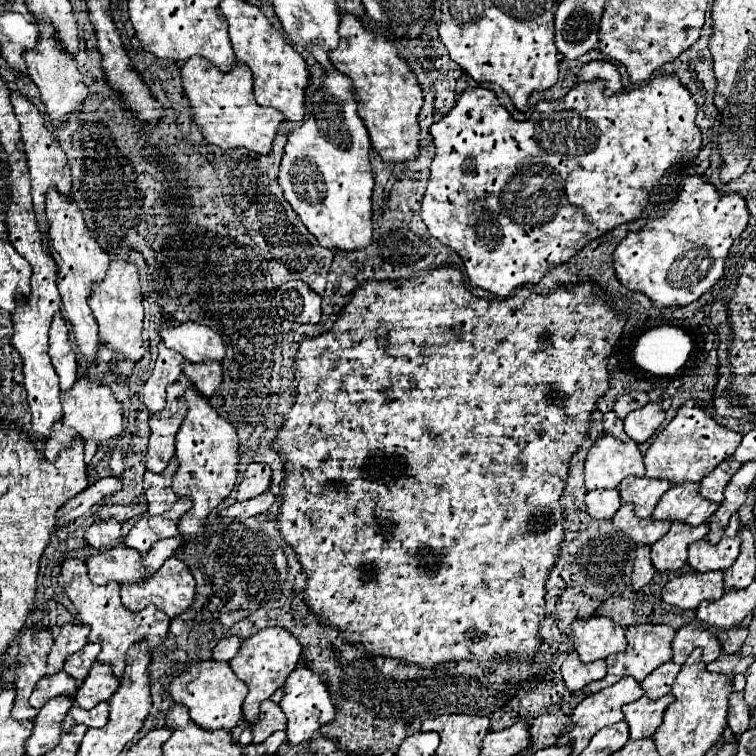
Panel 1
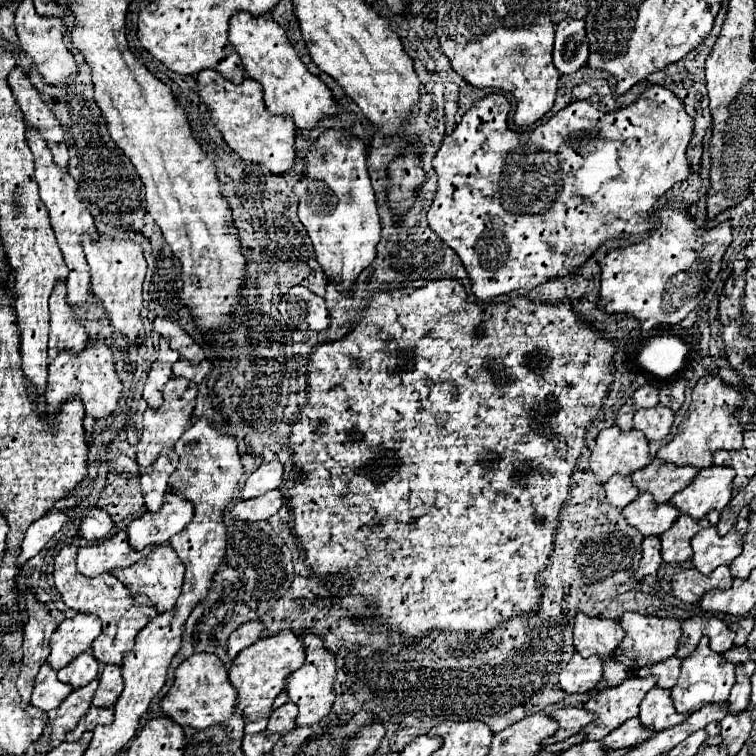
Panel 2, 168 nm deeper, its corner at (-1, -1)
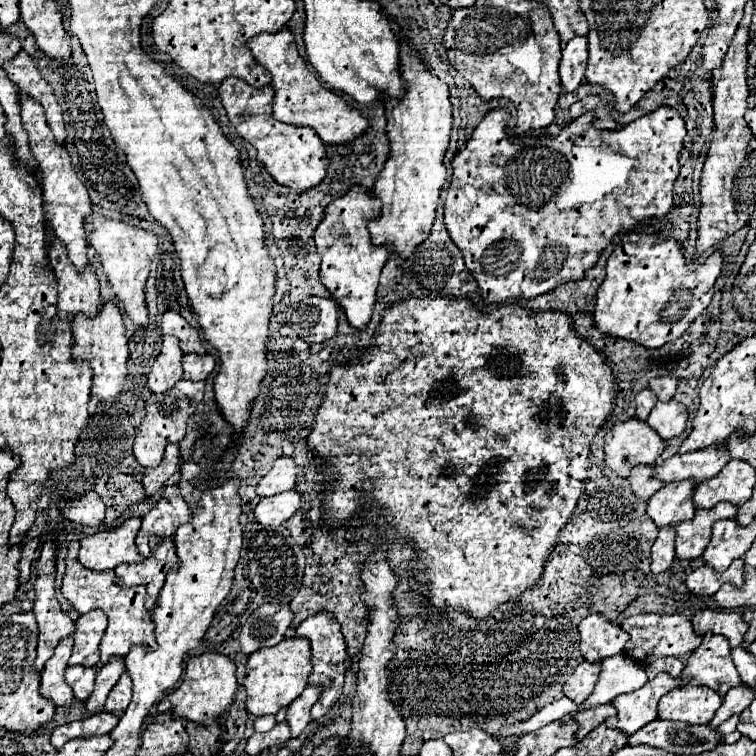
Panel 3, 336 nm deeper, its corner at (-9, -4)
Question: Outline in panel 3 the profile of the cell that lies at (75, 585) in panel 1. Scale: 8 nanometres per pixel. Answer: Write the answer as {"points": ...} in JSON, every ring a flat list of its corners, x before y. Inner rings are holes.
{"points":[[78,542,68,544,68,554,66,554,66,572,62,578,62,594,70,600,76,612,80,615,90,612,90,610,102,610,108,616,108,630,106,638,100,644,102,650,102,664,110,662,110,658,124,658,126,652,132,646,144,646,144,648,154,648,154,622,152,614,146,610,144,600,146,600,146,588,144,586,132,586,124,588,114,582,114,570,106,572,94,572,84,568,78,562]]}

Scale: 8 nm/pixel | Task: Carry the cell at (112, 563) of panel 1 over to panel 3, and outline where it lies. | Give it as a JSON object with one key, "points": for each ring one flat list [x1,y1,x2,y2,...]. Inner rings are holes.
{"points":[[130,518,114,530,104,530,80,540,80,564,88,570,104,572,118,564,142,562,144,556,138,552,134,538,140,530,140,518]]}

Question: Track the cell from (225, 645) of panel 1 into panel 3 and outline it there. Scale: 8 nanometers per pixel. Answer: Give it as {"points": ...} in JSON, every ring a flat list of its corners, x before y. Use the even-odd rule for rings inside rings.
{"points":[[264,604,254,610,246,624,240,628,240,646,248,656,260,648,276,646,284,636,292,622,292,612,288,606]]}

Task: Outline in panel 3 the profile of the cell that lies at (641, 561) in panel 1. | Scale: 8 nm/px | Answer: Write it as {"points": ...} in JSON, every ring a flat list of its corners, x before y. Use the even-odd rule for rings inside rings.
{"points":[[662,528,652,546,652,574,668,570,674,560,674,528]]}

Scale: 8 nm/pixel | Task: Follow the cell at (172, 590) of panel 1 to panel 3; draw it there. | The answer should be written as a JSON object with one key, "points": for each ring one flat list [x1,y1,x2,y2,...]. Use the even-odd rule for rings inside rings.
{"points":[[166,538,166,540,154,540,154,544,158,544,158,550,146,558,140,564,120,564,114,572,116,578,114,582,120,586,136,586,142,584,146,586,146,608,152,612,156,608,160,590,166,582,166,574,172,568,178,568,178,556,176,556,176,548,174,548,174,540]]}

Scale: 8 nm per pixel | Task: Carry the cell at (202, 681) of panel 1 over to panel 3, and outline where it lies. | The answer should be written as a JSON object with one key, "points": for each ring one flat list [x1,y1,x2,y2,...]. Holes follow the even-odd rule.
{"points":[[200,654,186,662,186,672,182,684,168,696,172,704,172,716,190,720,196,724,214,724,228,708,234,704,234,696,238,690,234,664,224,654]]}

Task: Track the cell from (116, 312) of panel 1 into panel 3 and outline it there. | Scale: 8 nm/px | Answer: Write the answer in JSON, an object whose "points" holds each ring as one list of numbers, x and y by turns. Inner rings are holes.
{"points":[[92,214,86,218,86,240,96,252,96,260,102,264,102,270,108,278,108,284,122,306,122,310,128,314,128,318,140,326,148,326,148,310,146,310,146,280,150,274,150,262,152,256,158,250,158,238,142,228,124,224,120,220,104,218,98,214]]}

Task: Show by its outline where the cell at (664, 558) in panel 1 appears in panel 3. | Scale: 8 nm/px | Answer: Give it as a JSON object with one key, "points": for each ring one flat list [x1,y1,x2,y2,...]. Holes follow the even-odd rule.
{"points":[[716,504,710,510,696,510,692,520,676,526,676,556,680,560,700,558,710,540,712,524,734,518,736,512,738,508,734,508,734,504]]}

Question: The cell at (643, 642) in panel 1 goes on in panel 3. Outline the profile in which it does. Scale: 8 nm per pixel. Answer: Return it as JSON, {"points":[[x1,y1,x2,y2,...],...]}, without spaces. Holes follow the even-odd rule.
{"points":[[638,614,638,616,628,616,622,624,620,624,626,632,630,632,630,640,626,644,626,650,635,660,643,663,647,661,652,664,658,658,664,656,686,656,690,654,694,648,698,648,700,644,700,636,696,636,696,632,692,630,692,622,686,616,680,614,672,614,672,616,658,616,658,614]]}

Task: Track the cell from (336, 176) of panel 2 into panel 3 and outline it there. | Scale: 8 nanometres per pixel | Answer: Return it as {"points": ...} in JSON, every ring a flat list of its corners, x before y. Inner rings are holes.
{"points":[[354,186,344,196,332,200,326,206,324,218,320,220,314,232,318,254,322,256,322,266,320,266,322,284,330,290,334,300,344,308,348,322,354,328,366,328,366,324,370,322,380,270,388,260,388,248,372,244,368,232,368,222,378,220,380,216,380,206,382,202,372,192]]}

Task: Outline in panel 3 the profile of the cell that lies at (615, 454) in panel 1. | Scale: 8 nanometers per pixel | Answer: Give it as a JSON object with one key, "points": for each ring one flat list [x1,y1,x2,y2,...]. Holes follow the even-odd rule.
{"points":[[630,418,626,422,620,422,612,426,604,438,605,463,612,468,618,476,628,476,630,468,638,464,656,464,660,454,664,450,664,440,658,436,658,432,650,430,650,426,642,420]]}

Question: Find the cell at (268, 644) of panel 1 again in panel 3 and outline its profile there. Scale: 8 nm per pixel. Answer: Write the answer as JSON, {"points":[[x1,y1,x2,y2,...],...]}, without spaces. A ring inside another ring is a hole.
{"points":[[284,638,280,644,272,648,260,648,258,652,248,656,246,662,246,710,254,716,276,714,282,706,288,706,292,700,300,696,300,692,308,686,308,676,312,670,310,642,306,638]]}

